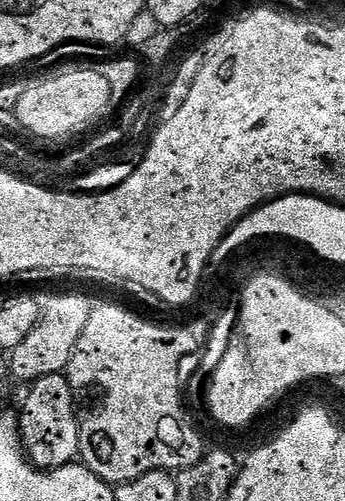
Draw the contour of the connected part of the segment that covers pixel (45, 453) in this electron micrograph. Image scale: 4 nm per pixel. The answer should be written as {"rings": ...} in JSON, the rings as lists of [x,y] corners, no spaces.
{"rings":[[[66,374],[50,375],[41,377],[36,383],[30,384],[26,388],[27,396],[23,399],[23,412],[18,412],[19,436],[23,438],[23,449],[27,452],[28,459],[36,467],[52,471],[55,467],[64,467],[76,462],[80,458],[79,446],[81,445],[81,411],[75,408],[76,388],[72,387],[70,379]]]}

